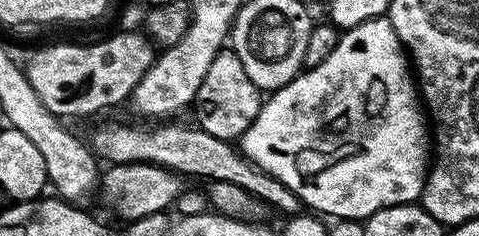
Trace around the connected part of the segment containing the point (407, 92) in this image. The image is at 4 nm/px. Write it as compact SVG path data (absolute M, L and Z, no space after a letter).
M390 17L371 18L365 24L346 31L340 37L337 48L333 48L333 52L329 52L328 58L321 60L321 64L304 69L296 74L292 82L284 83L279 90L274 91L268 98L271 99L268 102L266 99L260 105L259 114L253 120L253 124L243 133L241 150L266 174L272 174L274 178L281 180L281 184L285 184L285 188L292 190L304 207L310 208L323 216L332 214L332 219L335 220L366 220L371 215L376 214L378 210L414 203L422 195L429 169L429 151L433 146L433 138L429 133L429 118L425 113L425 106L421 101L421 94L417 89L412 67L409 65L409 55L403 41L397 36Z

